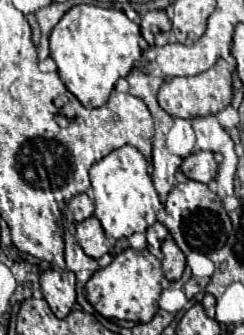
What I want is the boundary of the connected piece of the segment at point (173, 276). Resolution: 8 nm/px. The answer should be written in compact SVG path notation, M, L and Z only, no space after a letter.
M166 239L166 241L164 241L162 253L164 253L162 271L164 271L166 279L168 279L168 281L180 279L182 273L184 273L184 267L186 267L186 257L184 257L184 253L176 247L176 243L174 243L172 239Z

